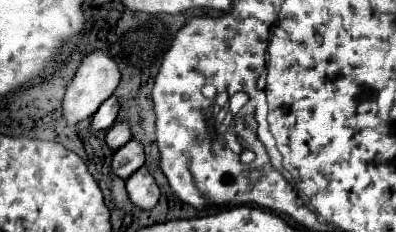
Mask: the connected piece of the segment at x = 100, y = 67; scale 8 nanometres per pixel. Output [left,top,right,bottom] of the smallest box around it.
[63,49,121,125]

